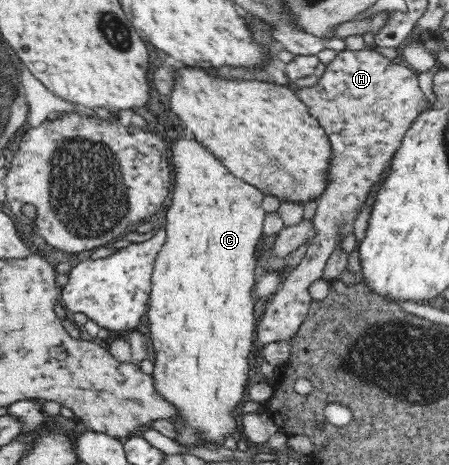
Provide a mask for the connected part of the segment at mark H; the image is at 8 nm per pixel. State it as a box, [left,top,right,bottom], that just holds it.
[253,48,428,352]

